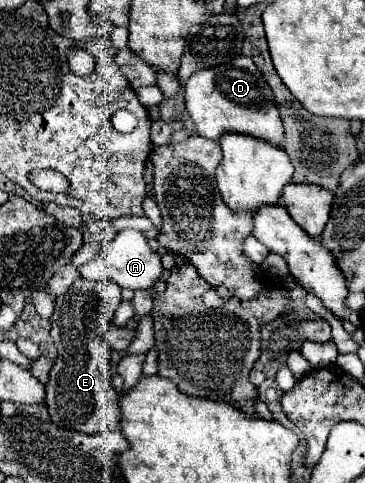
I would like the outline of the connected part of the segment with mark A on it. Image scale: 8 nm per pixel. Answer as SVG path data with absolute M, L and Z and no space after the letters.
M121 230L111 244L107 244L89 264L83 264L79 268L81 278L85 280L113 280L121 288L131 288L131 290L149 290L155 288L155 282L163 274L161 266L161 256L149 248L147 238L137 232L137 230Z

